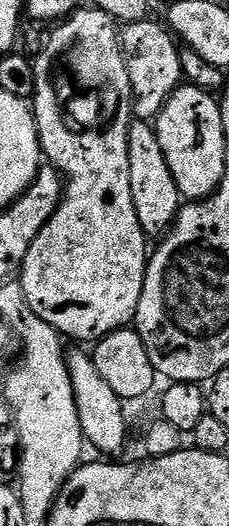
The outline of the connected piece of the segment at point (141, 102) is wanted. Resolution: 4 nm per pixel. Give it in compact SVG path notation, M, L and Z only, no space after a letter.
M150 20L129 21L120 33L124 56L128 59L134 113L139 120L146 122L151 122L159 115L162 106L168 102L169 95L182 84L181 50L176 49L177 42L173 34L161 22L160 26L158 22Z

